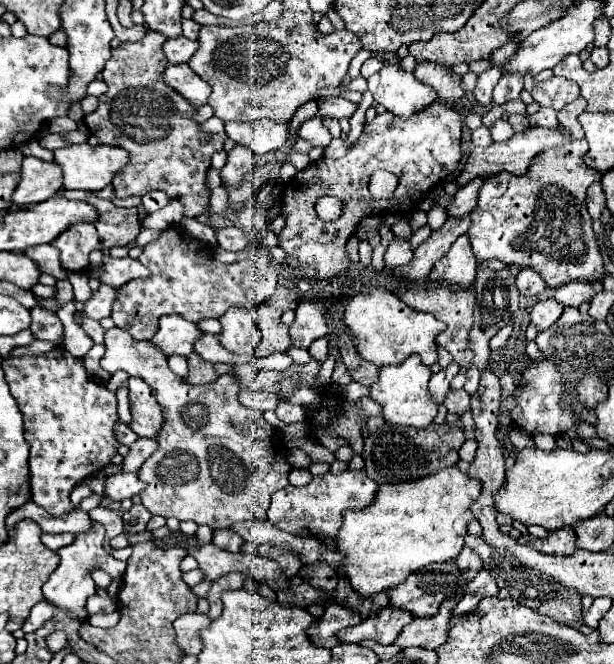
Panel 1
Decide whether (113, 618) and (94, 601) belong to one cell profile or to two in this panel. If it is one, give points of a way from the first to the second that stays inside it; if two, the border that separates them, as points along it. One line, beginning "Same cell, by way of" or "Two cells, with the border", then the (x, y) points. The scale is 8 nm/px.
Two cells, with the border (88, 617), (91, 617), (92, 615), (98, 613), (111, 613), (115, 610), (118, 610)

